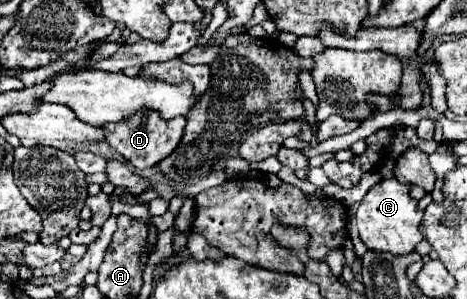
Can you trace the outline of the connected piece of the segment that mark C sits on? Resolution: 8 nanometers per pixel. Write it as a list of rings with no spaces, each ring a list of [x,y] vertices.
[[[391,178],[391,180],[381,180],[379,184],[375,184],[367,194],[365,198],[361,200],[359,204],[359,210],[357,210],[357,230],[359,230],[359,238],[363,240],[363,244],[369,248],[369,250],[375,250],[375,252],[391,252],[393,256],[405,256],[409,252],[413,252],[413,248],[423,240],[421,232],[419,232],[419,226],[421,226],[421,218],[423,218],[423,212],[417,208],[417,200],[413,200],[409,196],[409,184],[401,184],[399,180]]]

